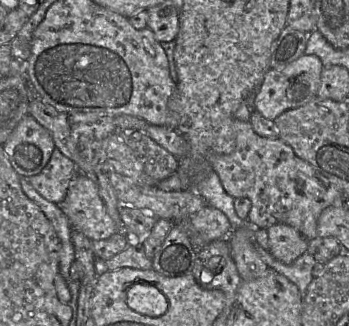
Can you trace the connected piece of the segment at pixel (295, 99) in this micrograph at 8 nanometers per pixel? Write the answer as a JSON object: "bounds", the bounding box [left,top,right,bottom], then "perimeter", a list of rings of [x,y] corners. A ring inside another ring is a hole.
{"bounds":[254,54,323,120],"perimeter":[[[302,54],[282,69],[269,68],[254,96],[254,111],[258,111],[267,119],[274,120],[285,110],[305,105],[317,97],[323,68],[319,57],[307,54]]]}

